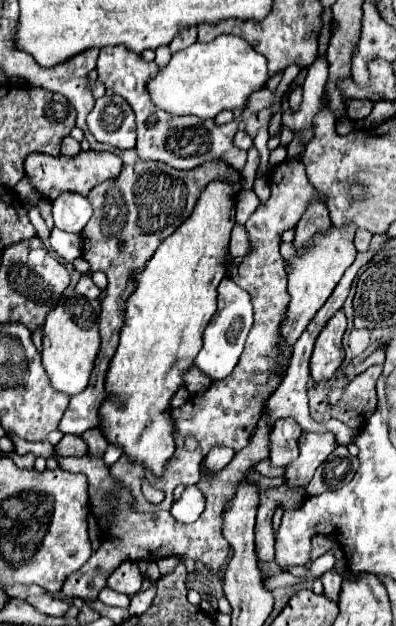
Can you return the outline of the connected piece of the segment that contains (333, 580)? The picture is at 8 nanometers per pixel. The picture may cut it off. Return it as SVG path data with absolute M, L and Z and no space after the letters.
M330 570L322 576L322 584L324 584L324 596L332 602L338 602L338 594L340 594L340 584L342 584L342 578L336 570Z

